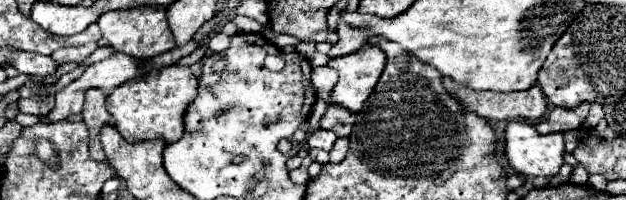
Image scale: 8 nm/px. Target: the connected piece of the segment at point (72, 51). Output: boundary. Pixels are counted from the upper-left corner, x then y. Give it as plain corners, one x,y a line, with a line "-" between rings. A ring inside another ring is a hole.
90,42
90,44
84,44
84,46
68,46
68,48
56,50
56,52
52,54
52,58
54,58
58,64
66,64
66,62
82,64
96,48
98,48
96,42

